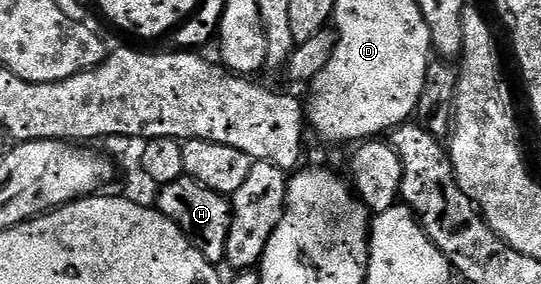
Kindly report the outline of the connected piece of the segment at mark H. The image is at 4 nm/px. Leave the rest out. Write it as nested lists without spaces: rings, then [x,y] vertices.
[[[184,174],[178,181],[170,181],[159,188],[160,196],[154,200],[155,206],[167,219],[174,221],[178,229],[206,257],[206,261],[220,265],[225,262],[226,241],[232,224],[232,204],[225,196],[206,189],[198,181]]]

